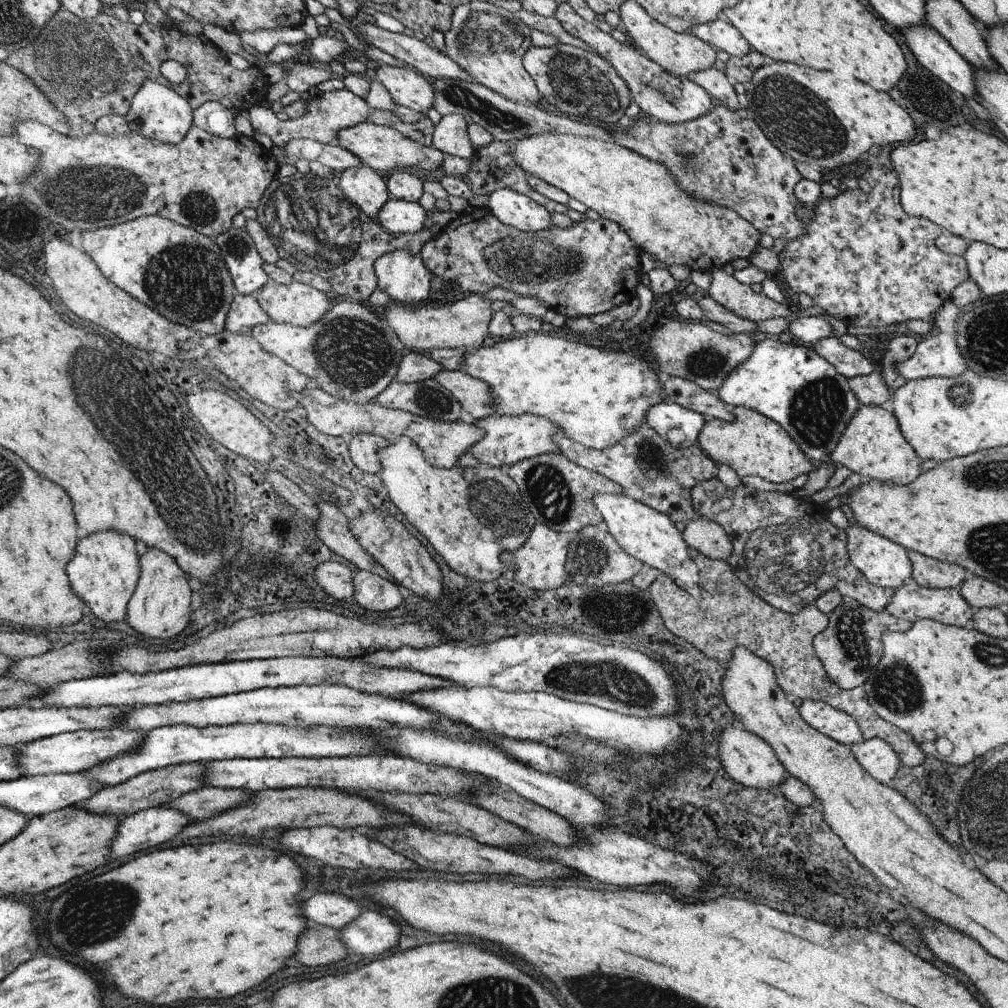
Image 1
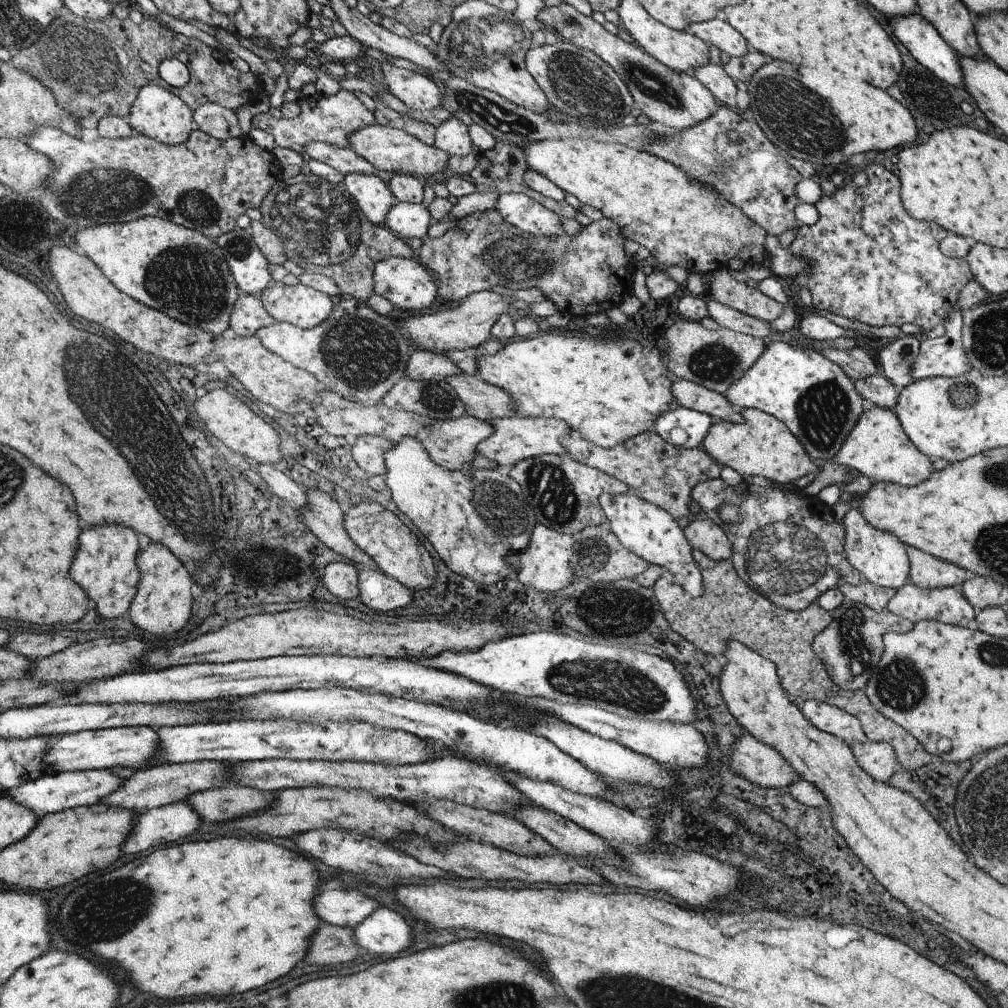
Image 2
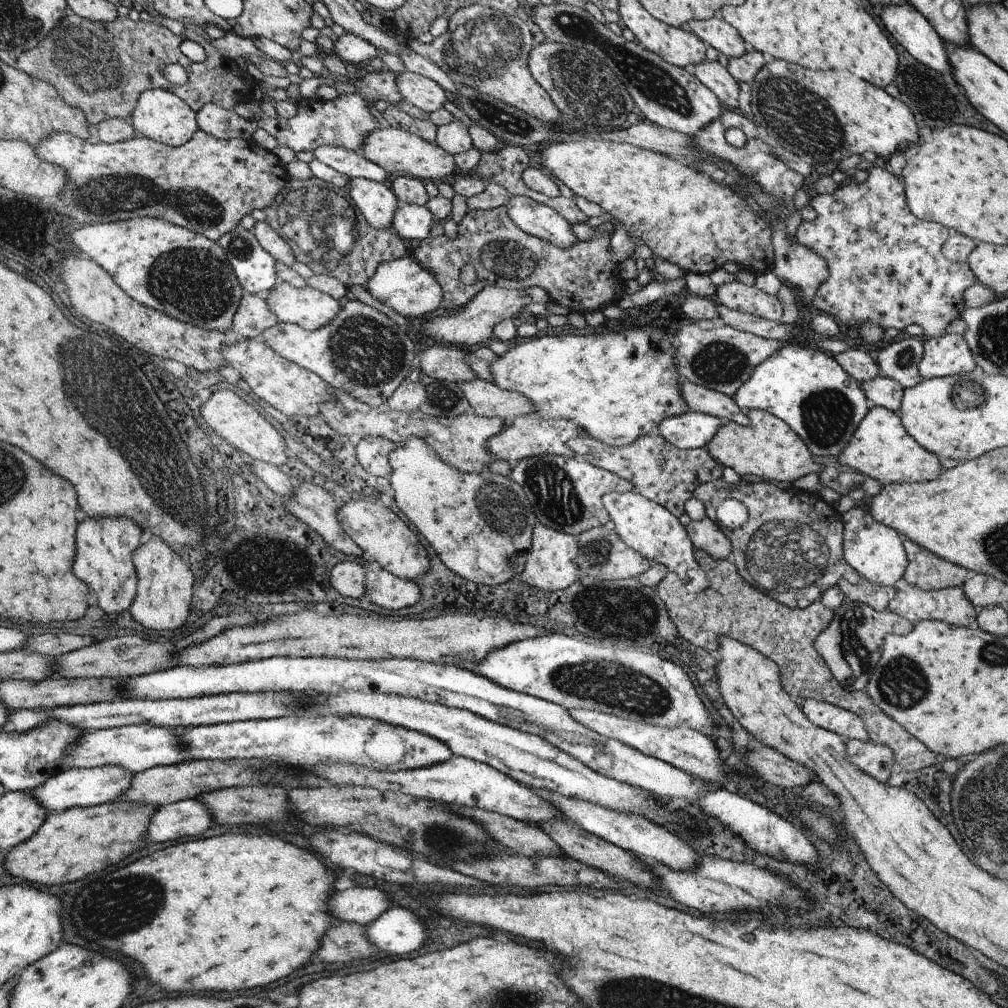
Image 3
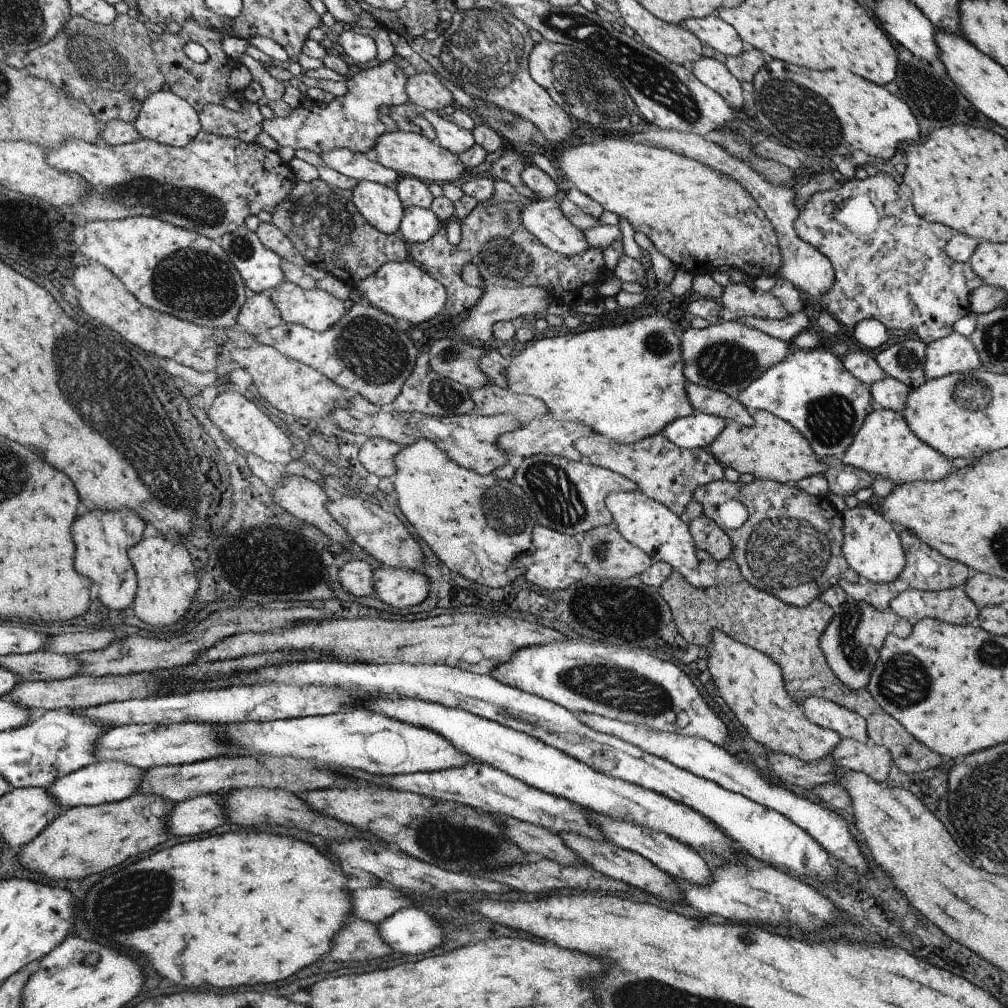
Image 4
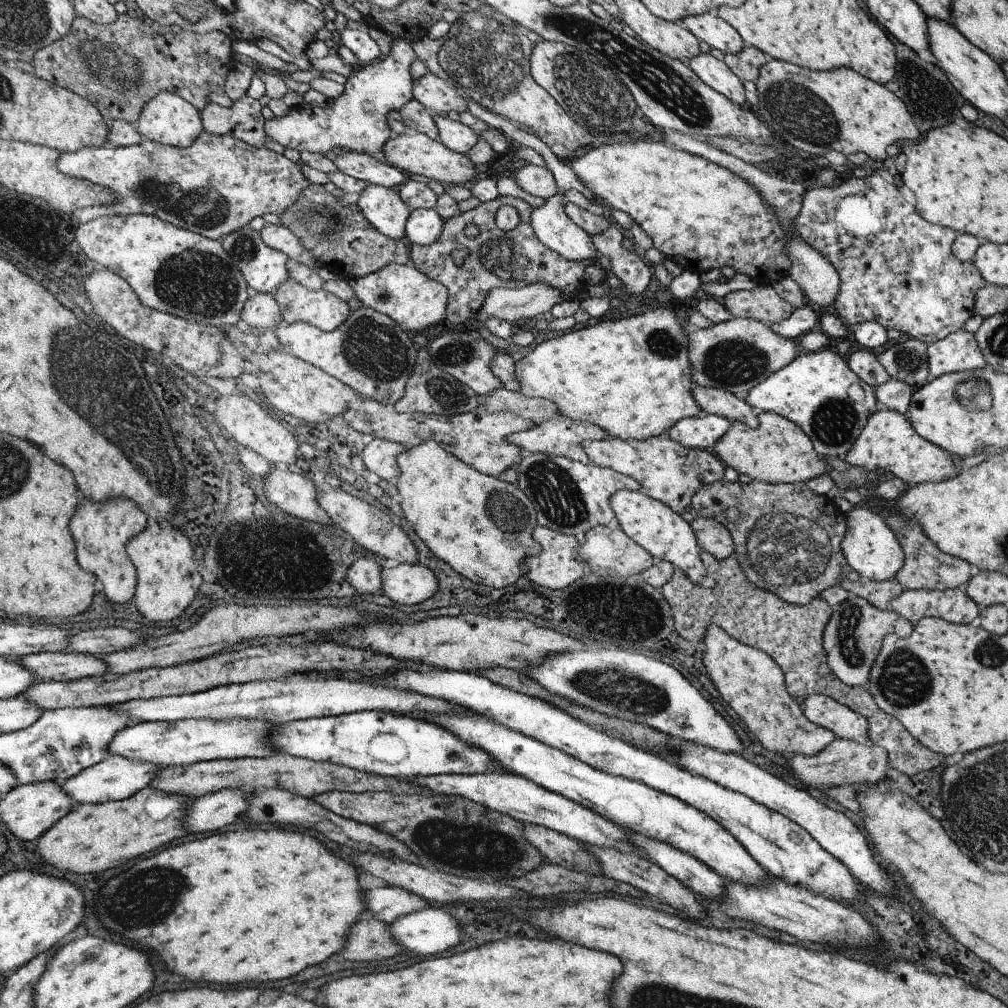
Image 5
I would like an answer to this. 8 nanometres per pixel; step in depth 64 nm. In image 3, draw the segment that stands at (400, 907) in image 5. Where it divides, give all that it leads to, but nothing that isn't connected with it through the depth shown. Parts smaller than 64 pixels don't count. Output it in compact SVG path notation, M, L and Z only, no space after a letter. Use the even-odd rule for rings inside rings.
M352 888L352 890L336 892L332 896L330 908L334 916L340 920L369 925L388 908L392 908L392 900L378 888Z

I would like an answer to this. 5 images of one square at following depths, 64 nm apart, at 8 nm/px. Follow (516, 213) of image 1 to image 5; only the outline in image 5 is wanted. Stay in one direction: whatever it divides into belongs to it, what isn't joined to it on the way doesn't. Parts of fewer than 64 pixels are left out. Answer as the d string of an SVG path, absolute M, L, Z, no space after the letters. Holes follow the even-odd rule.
M465 98L468 104L468 110L473 117L476 117L485 123L488 123L489 127L495 128L502 131L510 140L514 140L517 143L530 147L535 150L539 155L541 155L545 160L546 168L549 169L556 182L557 193L550 197L544 206L535 208L531 214L531 225L535 235L539 238L544 246L550 248L550 250L555 251L564 258L571 261L594 261L596 264L599 261L600 253L596 250L596 246L592 241L591 235L589 235L585 230L582 230L566 213L564 204L566 203L565 197L562 192L570 189L576 189L582 193L589 200L594 200L595 196L581 180L580 177L574 172L574 170L566 165L557 158L557 156L550 150L547 144L544 144L540 138L532 134L529 130L522 129L521 127L513 124L507 119L504 119L500 114L494 114L477 103L476 100L471 98Z

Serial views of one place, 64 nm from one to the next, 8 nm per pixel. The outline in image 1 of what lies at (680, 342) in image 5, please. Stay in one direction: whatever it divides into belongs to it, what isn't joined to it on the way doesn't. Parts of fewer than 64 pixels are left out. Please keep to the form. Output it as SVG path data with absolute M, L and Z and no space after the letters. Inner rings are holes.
M542 331L496 340L496 344L490 348L482 344L476 352L465 350L464 364L463 370L470 376L490 385L496 414L546 417L559 426L562 434L585 447L595 449L607 449L618 444L646 423L646 414L650 407L665 403L660 395L660 392L663 392L663 384L654 371L656 364L652 364L646 354L643 356L622 349L608 350L592 344L566 340L560 336L551 336Z

